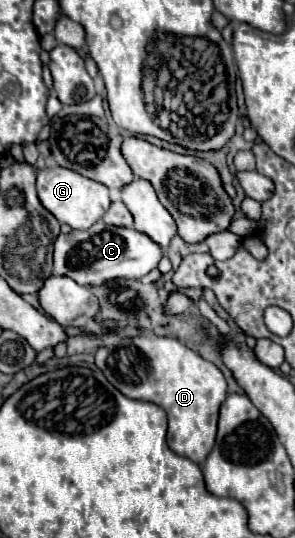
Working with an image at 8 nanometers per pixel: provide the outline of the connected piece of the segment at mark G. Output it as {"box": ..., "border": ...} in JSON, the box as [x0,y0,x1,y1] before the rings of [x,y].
{"box":[36,167,110,229],"border":[[[52,167],[52,169],[44,169],[38,171],[38,179],[36,179],[36,189],[38,189],[38,197],[40,203],[60,221],[70,225],[72,229],[90,229],[98,219],[102,219],[102,215],[108,211],[110,207],[110,195],[108,195],[108,187],[102,183],[96,183],[84,175],[78,175],[70,169],[64,167]]]}

